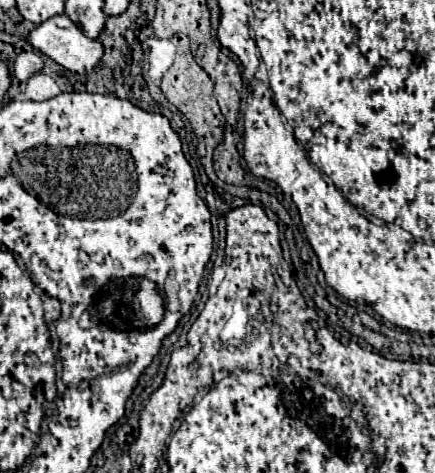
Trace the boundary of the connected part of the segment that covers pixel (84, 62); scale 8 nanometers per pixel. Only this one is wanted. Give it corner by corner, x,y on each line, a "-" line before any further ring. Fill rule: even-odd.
65,14
61,16
53,16
49,18
47,22
39,24
31,36
29,36
29,42
33,44
33,48
37,48
39,52
43,52
45,56
49,56
51,60
55,60
57,64
61,64
63,68
71,70
71,72
77,72
77,74
91,74
101,56
103,56
103,44
99,40
91,40
83,34
83,30

